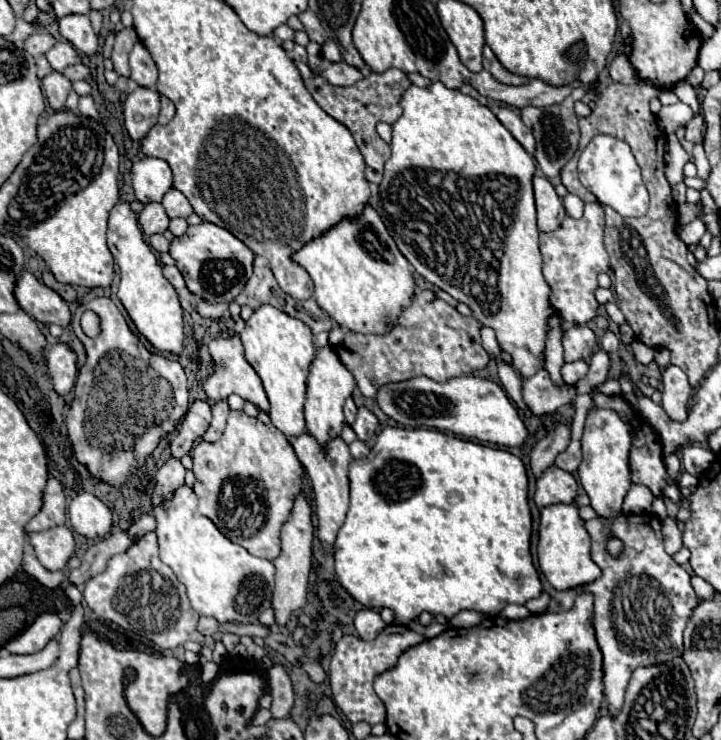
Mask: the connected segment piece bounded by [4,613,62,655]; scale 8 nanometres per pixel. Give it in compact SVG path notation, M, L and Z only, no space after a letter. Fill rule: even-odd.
M44 613L40 615L24 633L10 639L4 647L12 655L30 655L42 651L50 639L54 639L60 631L60 617L56 613Z

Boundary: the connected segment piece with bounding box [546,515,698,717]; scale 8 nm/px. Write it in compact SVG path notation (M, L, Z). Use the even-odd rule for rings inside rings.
M620 515L614 521L602 521L598 517L584 521L584 527L590 535L590 555L592 561L602 569L602 577L596 579L590 585L584 585L580 589L570 591L558 591L552 595L546 611L548 613L560 613L574 607L574 599L580 593L592 593L594 595L594 631L598 639L598 647L602 651L602 671L604 671L604 699L608 703L610 715L618 715L624 703L624 691L630 681L630 675L636 667L648 667L654 663L668 663L670 659L676 659L682 655L682 631L690 619L692 609L698 603L698 597L690 585L690 575L672 561L672 557L664 551L662 531L660 531L660 519L652 515ZM606 533L616 535L624 541L624 553L622 557L608 555L604 541Z

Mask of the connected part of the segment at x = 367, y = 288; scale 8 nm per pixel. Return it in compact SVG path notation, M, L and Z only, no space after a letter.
M368 205L360 219L346 219L326 231L320 239L306 243L296 255L294 261L300 263L314 281L314 299L322 311L326 311L340 327L358 331L358 333L388 333L390 327L398 321L398 315L412 303L412 295L416 291L416 281L412 277L412 265L398 251L394 239L386 231L378 213Z

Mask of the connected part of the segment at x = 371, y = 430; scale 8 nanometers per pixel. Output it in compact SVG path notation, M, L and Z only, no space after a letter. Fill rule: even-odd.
M358 407L358 415L356 415L356 421L354 421L354 425L352 425L352 429L354 429L356 435L358 435L358 439L360 439L360 441L372 439L374 433L376 433L376 427L378 427L376 415L374 415L370 409L366 409L366 407Z

